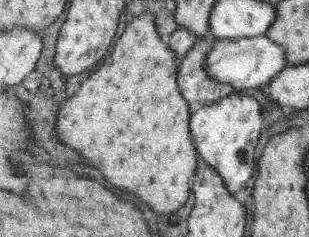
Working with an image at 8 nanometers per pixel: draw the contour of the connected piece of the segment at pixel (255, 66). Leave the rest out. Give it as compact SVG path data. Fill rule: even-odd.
M266 35L245 39L227 39L215 37L215 45L211 47L209 55L207 55L204 68L213 79L223 82L223 84L231 84L235 90L244 91L246 88L251 91L258 89L263 84L270 84L273 79L288 67L287 52L283 46L279 46L277 42L269 39Z

